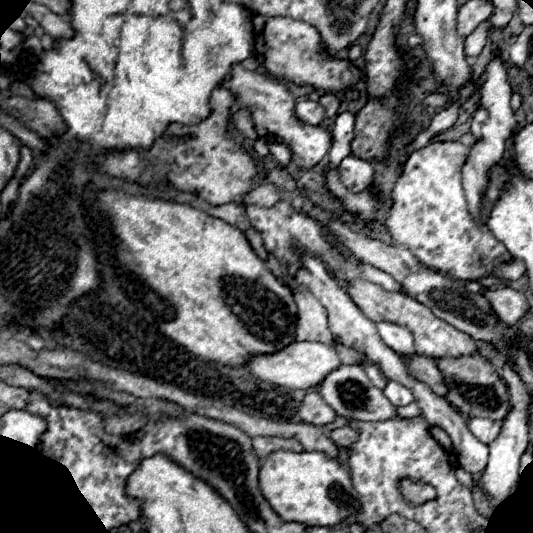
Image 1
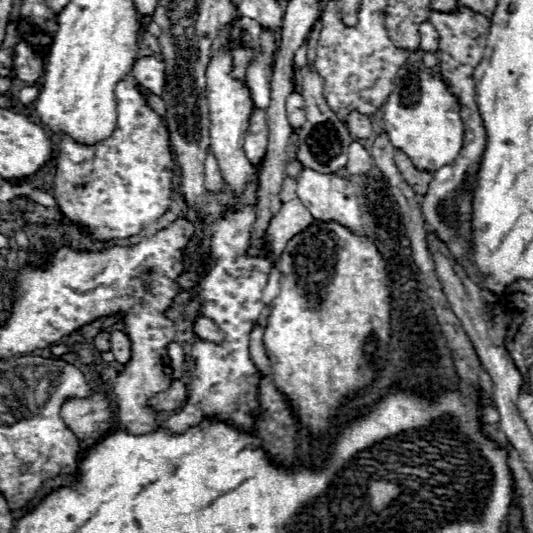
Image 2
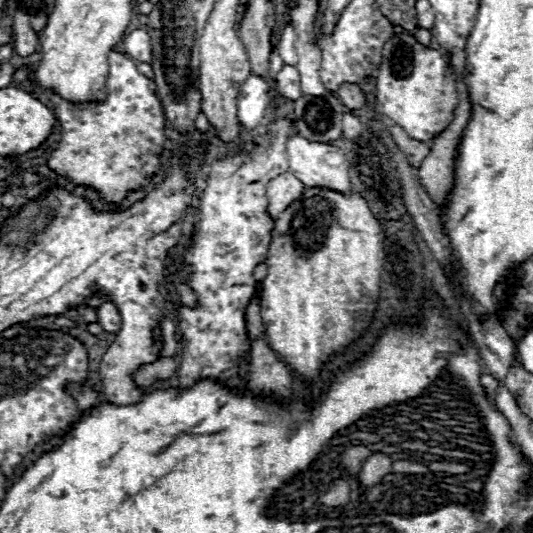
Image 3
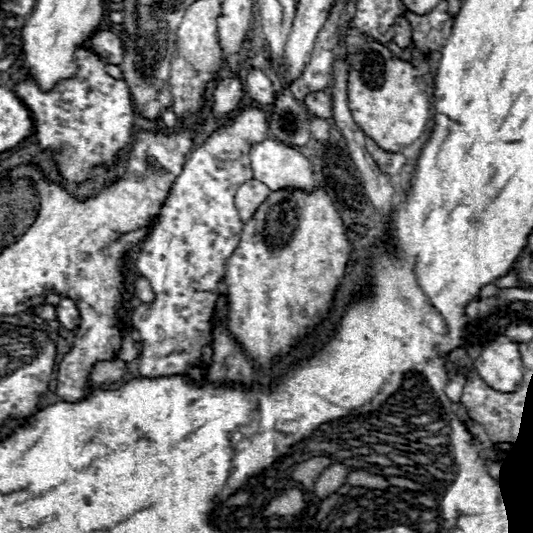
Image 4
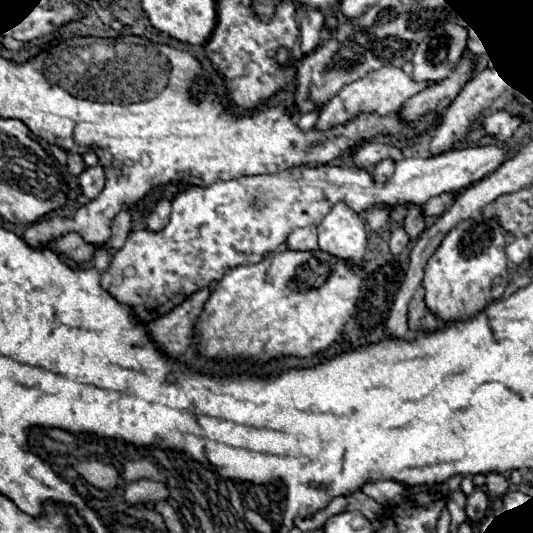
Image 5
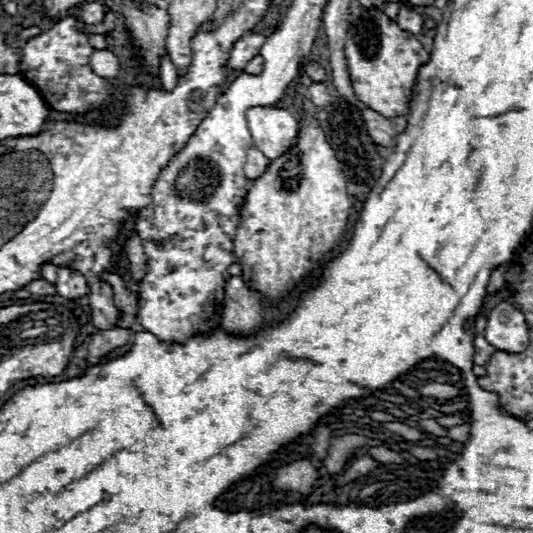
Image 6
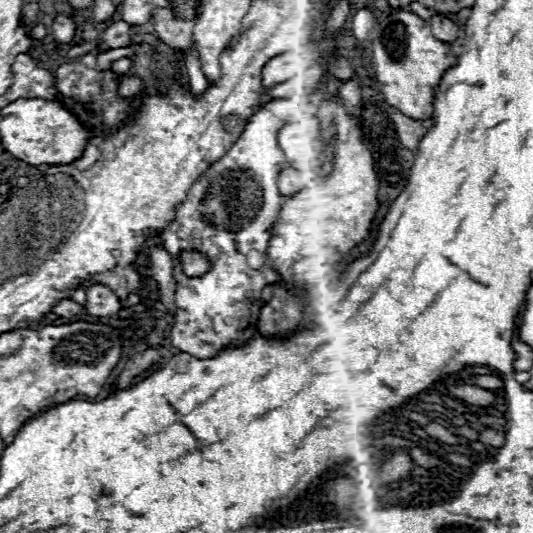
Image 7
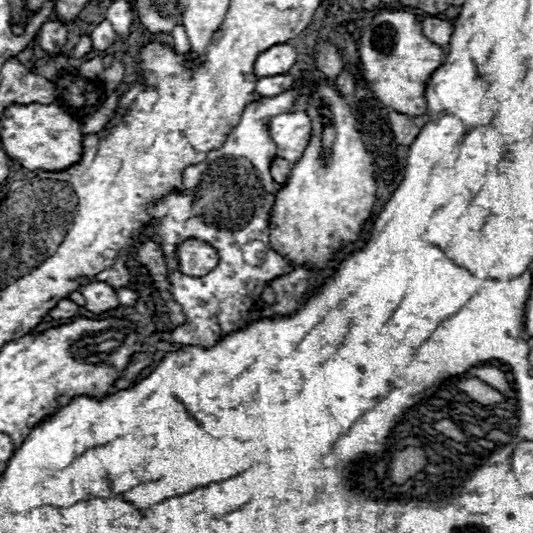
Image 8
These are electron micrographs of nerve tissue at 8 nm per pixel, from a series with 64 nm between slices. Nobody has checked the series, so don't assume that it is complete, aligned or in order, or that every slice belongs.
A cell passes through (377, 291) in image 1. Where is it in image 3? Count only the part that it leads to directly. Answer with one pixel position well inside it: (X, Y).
(224, 65)

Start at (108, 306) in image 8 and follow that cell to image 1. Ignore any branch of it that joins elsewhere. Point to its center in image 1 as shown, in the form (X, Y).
(310, 113)

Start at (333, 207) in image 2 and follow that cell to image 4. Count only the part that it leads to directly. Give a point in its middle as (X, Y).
(277, 166)

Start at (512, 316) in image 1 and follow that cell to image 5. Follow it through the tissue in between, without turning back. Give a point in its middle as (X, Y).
(312, 21)

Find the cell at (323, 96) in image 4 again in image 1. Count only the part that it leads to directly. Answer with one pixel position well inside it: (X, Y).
(345, 436)

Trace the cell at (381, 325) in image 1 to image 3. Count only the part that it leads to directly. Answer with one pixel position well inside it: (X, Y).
(255, 94)

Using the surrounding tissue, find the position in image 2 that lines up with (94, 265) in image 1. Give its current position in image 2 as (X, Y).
(378, 430)

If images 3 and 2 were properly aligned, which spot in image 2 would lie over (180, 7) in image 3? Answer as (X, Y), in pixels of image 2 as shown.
(187, 33)

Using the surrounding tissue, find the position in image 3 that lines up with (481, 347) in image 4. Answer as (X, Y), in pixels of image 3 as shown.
(520, 329)

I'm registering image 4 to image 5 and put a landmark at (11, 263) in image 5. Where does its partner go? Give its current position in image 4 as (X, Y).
(72, 422)

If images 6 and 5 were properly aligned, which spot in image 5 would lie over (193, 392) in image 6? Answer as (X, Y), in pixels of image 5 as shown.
(95, 340)

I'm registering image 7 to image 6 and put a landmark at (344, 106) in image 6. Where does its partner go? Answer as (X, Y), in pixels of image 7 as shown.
(373, 111)

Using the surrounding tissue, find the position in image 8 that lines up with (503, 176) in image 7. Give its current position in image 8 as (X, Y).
(500, 172)

